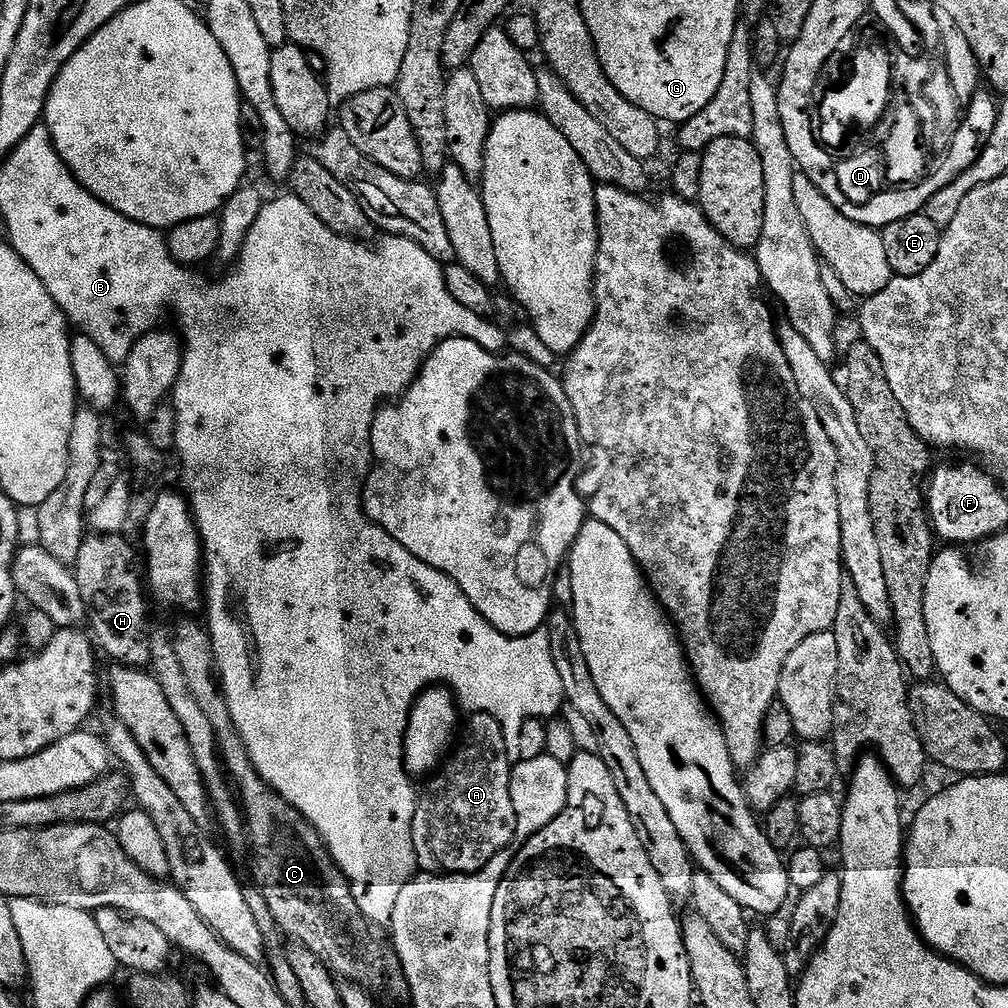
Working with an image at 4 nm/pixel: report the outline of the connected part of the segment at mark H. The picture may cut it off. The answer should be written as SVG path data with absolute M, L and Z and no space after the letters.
M85 535L82 550L74 565L78 590L82 590L82 602L86 609L87 619L92 620L91 635L110 659L125 668L147 669L152 663L150 642L152 634L148 624L148 604L144 601L146 588L142 576L132 569L136 556L123 535L102 536Z

